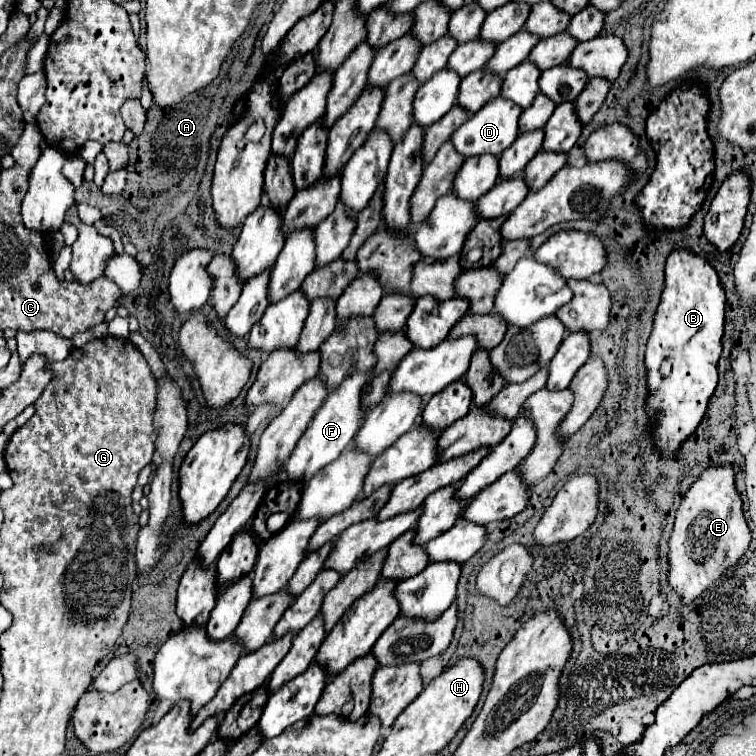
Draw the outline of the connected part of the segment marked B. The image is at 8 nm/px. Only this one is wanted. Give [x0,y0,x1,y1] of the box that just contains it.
[646,249,724,457]

